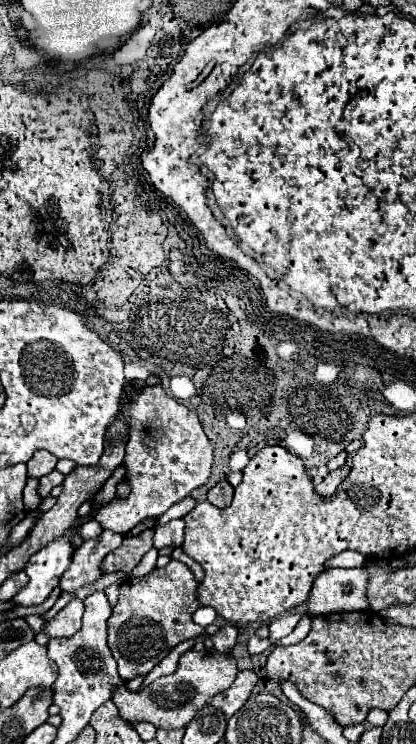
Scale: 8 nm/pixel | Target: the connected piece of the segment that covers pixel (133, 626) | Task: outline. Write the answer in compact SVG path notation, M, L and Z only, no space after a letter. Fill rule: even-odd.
M170 560L170 564L164 568L154 568L144 578L130 578L122 582L118 604L112 608L112 616L108 618L108 646L118 662L118 674L122 676L122 680L130 680L138 674L148 674L176 644L204 634L204 628L192 622L192 614L198 606L196 580L190 568L178 560Z

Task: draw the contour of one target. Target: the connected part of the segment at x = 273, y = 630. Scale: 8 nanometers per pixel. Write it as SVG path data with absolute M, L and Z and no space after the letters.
M284 614L282 618L270 622L268 624L268 630L270 630L270 636L268 638L270 640L280 640L280 638L288 636L294 630L294 626L298 624L300 618L302 618L302 614Z

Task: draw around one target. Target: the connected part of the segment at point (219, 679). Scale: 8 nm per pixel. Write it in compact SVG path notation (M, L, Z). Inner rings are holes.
M188 650L180 656L178 668L174 674L162 676L148 684L144 690L128 690L126 682L120 682L112 688L112 702L118 706L120 716L130 724L136 722L152 722L156 728L186 728L186 724L194 718L194 714L204 708L212 696L230 688L236 678L236 660L230 654L222 654L218 650Z

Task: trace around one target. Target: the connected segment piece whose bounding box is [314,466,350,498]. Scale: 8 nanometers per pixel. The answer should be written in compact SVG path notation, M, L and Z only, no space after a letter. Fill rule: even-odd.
M342 466L342 468L338 468L338 470L332 470L320 484L316 484L314 486L314 490L316 490L316 494L318 496L322 496L322 498L328 498L328 496L332 496L334 492L336 492L336 488L340 486L340 482L348 476L348 472L350 472L350 468L348 466Z

